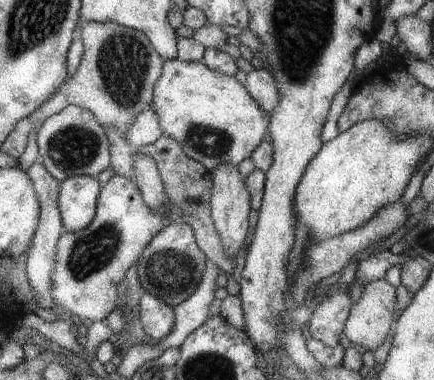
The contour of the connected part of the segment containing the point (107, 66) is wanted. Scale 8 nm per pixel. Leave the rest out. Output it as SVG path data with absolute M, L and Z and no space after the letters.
M82 20L76 28L83 43L79 64L70 78L27 116L25 122L29 124L28 141L25 150L16 158L16 166L22 171L26 171L38 160L35 139L40 124L65 106L76 105L87 109L95 115L103 128L111 127L120 130L122 134L133 117L150 106L152 90L159 78L163 60L147 37L142 32L111 21Z

